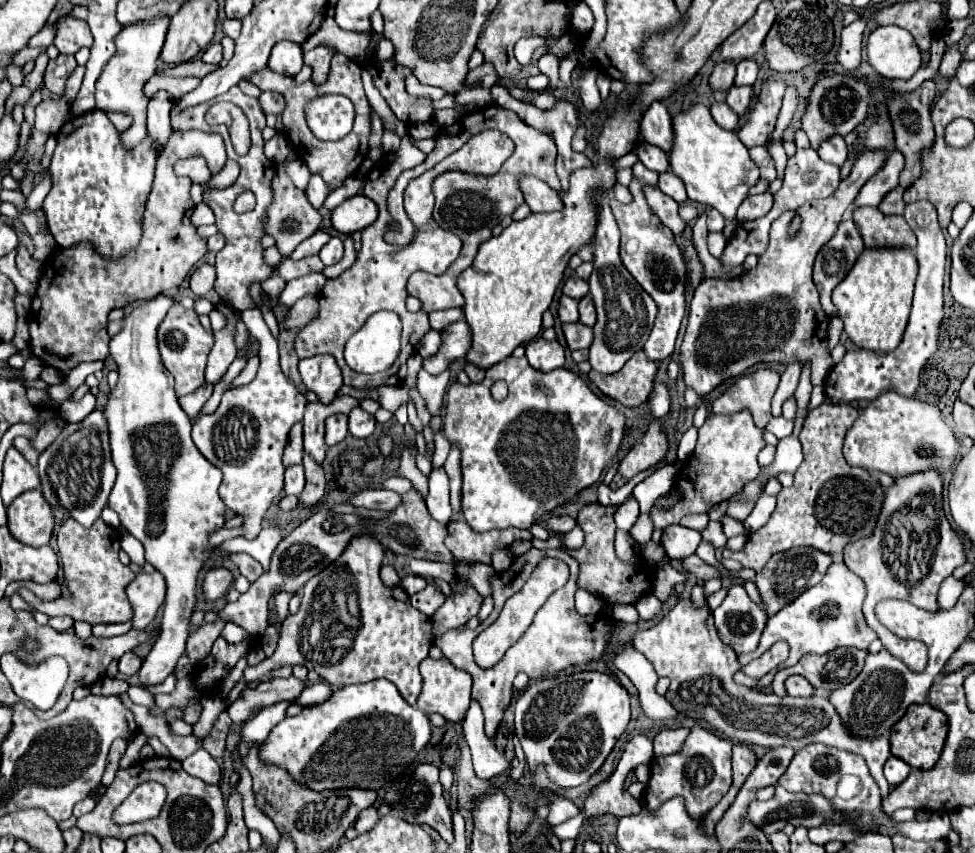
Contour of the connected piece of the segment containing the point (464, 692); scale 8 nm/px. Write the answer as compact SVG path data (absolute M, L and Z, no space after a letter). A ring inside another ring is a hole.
M425 658L421 662L421 676L423 676L423 690L417 700L417 708L425 714L441 714L449 722L461 722L471 704L471 676L467 672L457 670L449 660L439 658Z

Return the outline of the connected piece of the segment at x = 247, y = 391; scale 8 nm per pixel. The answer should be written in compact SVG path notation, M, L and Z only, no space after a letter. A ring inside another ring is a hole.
M245 310L241 312L241 320L261 344L259 372L251 384L229 388L213 414L201 414L193 422L193 442L223 472L219 496L231 512L243 516L243 536L255 538L261 532L261 520L273 498L283 490L283 450L291 426L303 420L305 396L281 372L277 340L271 336L261 310Z

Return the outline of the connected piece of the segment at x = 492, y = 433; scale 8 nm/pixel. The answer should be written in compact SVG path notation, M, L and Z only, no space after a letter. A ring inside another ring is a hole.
M509 356L489 368L483 382L471 386L453 382L449 386L443 432L449 442L459 444L461 448L463 516L473 530L487 532L493 528L511 526L529 528L543 514L549 514L583 488L599 482L607 464L611 464L621 450L625 416L617 406L597 396L579 374L565 368L545 374L531 368L525 358ZM499 378L509 384L509 396L503 402L495 402L489 394L491 384ZM607 432L611 434L609 442L605 440Z

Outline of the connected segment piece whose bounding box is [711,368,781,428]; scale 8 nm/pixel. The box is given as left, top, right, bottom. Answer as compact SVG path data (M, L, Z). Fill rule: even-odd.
M761 368L753 374L739 376L731 390L711 404L715 414L733 414L743 408L751 410L753 420L759 428L765 428L771 420L771 398L777 390L781 374L773 368Z

